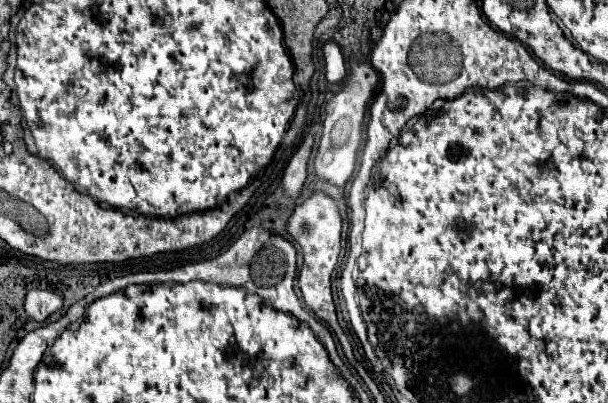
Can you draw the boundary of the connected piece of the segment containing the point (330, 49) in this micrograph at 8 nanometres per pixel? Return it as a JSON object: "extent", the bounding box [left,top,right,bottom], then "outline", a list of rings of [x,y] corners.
{"extent":[323,40,347,84],"outline":[[[331,40],[323,46],[323,54],[325,54],[325,70],[327,70],[327,80],[331,84],[341,82],[347,76],[347,66],[345,66],[345,58],[341,54],[341,48]]]}

